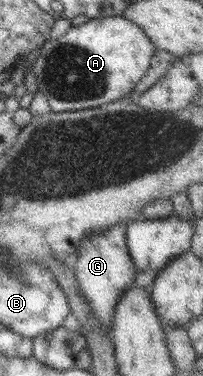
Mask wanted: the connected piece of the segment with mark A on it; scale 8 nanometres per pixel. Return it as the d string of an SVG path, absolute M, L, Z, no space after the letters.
M122 16L88 19L86 23L78 27L70 26L64 35L55 39L55 41L48 40L40 49L41 51L39 51L39 55L37 55L37 59L35 59L33 64L33 73L35 74L35 81L37 82L37 92L45 96L50 111L55 113L82 110L87 109L87 107L97 107L97 105L103 105L127 97L133 90L133 87L141 80L141 77L148 71L151 57L155 51L154 46L148 41L143 31Z

